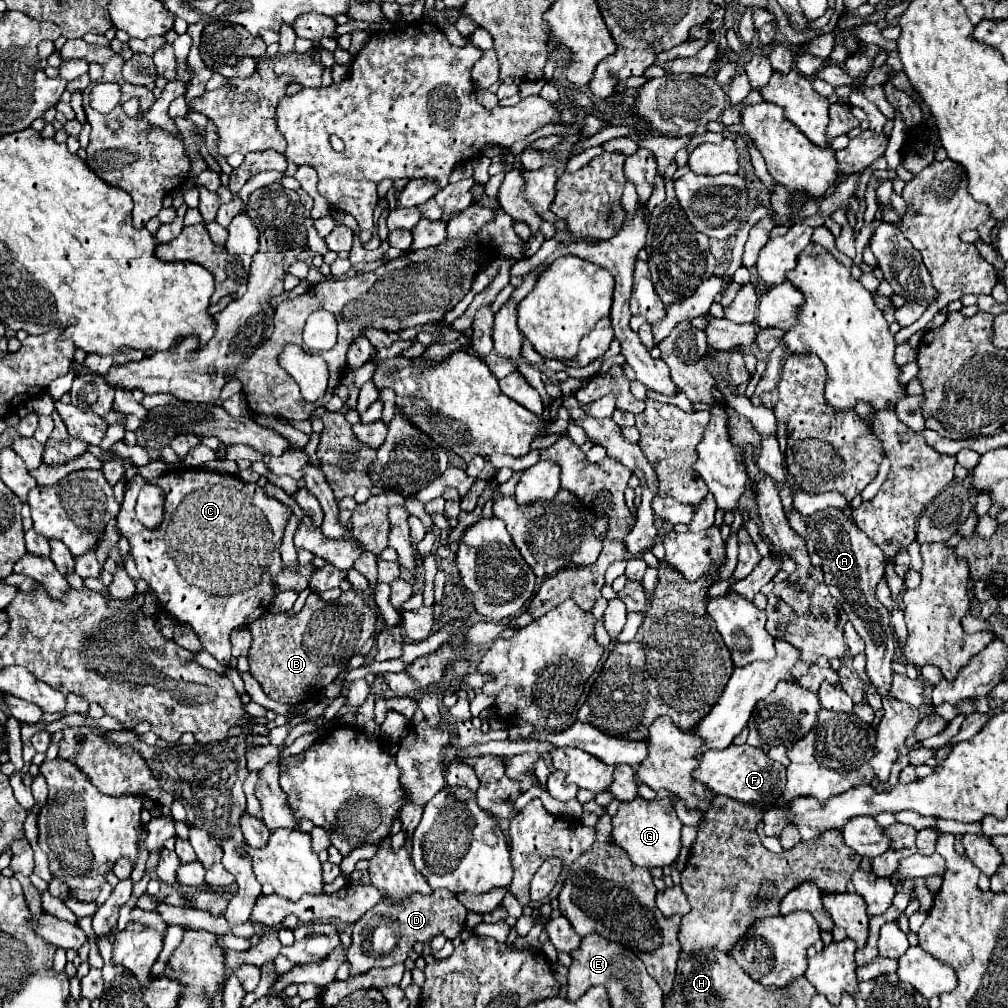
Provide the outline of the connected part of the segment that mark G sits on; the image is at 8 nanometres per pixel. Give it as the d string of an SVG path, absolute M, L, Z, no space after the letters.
M636 797L634 801L620 803L618 813L612 817L612 839L616 845L620 845L630 861L638 867L666 867L670 865L682 845L680 845L680 829L682 823L676 817L676 811L672 807L672 801L668 797L664 799L652 799L646 801L642 797Z

